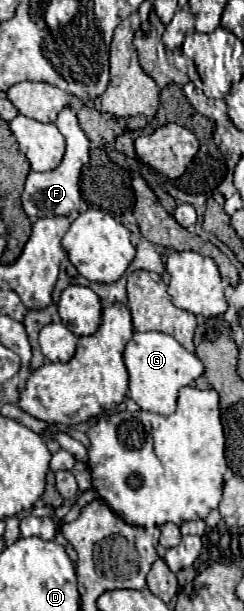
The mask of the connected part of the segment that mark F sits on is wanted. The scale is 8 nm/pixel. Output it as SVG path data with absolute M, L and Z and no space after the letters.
M64 109L58 115L56 127L66 137L66 153L64 153L62 163L56 169L44 171L44 173L36 173L36 171L28 173L26 187L22 193L22 207L30 219L36 219L36 217L40 219L40 217L48 217L48 215L68 215L72 209L78 209L78 203L80 203L78 181L80 181L82 165L88 163L90 141L84 135L84 131L80 129L80 125L76 121L76 113L72 109Z

